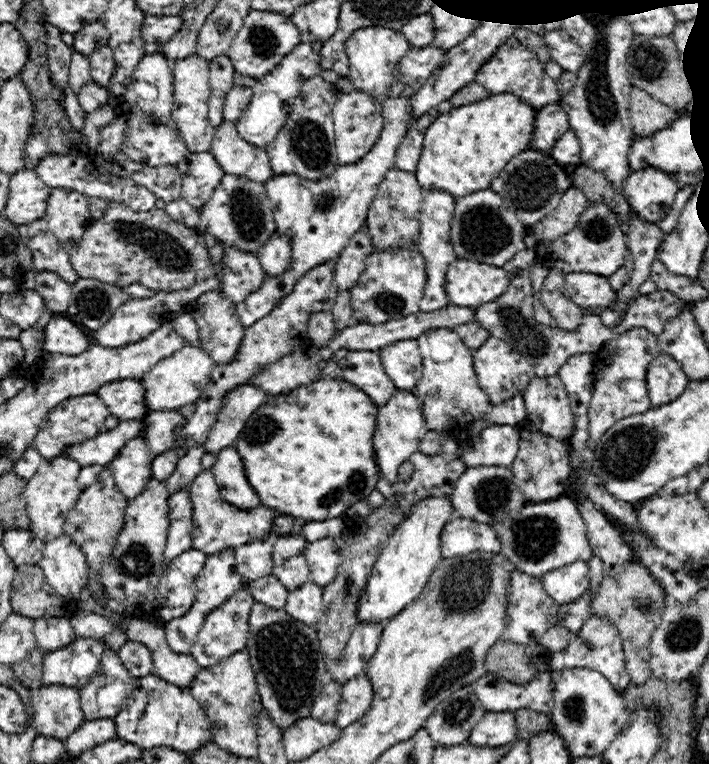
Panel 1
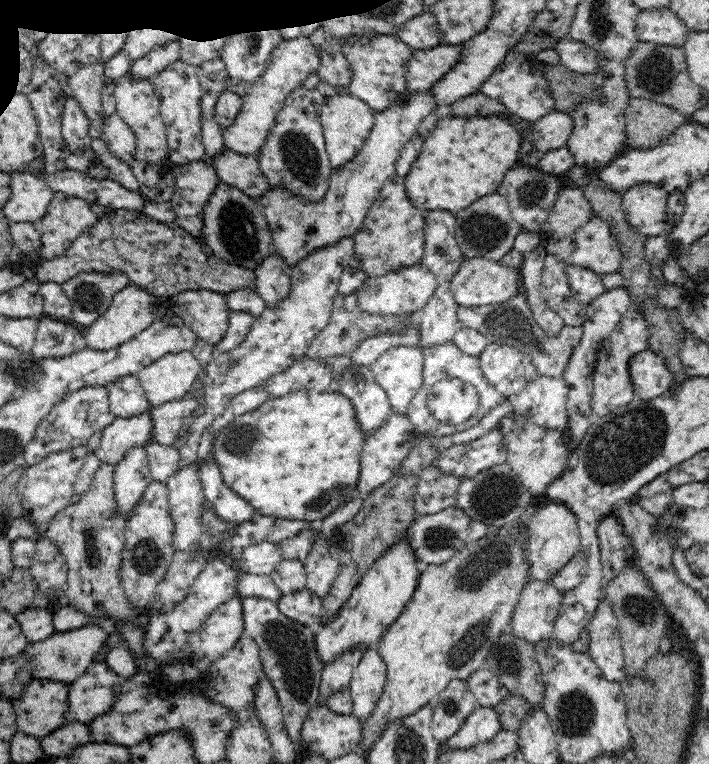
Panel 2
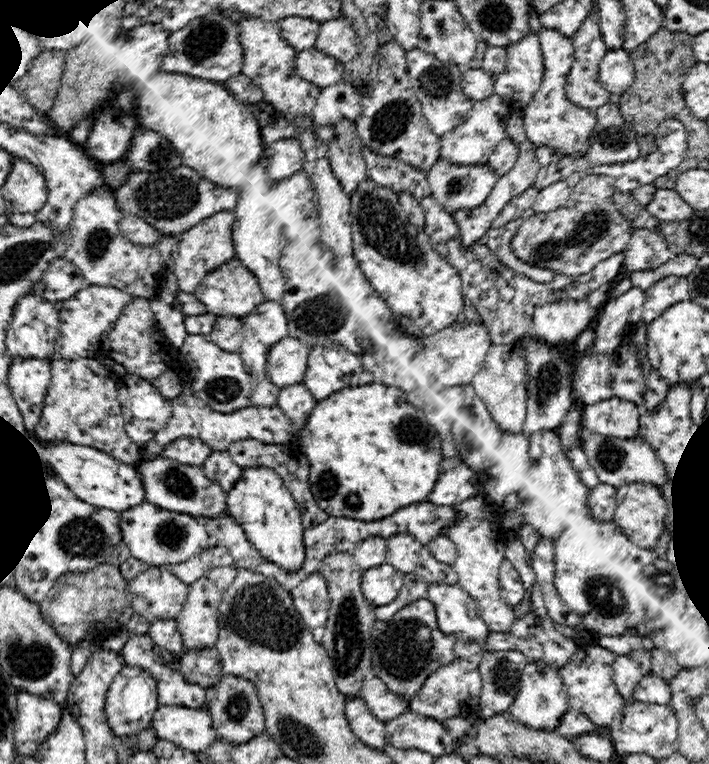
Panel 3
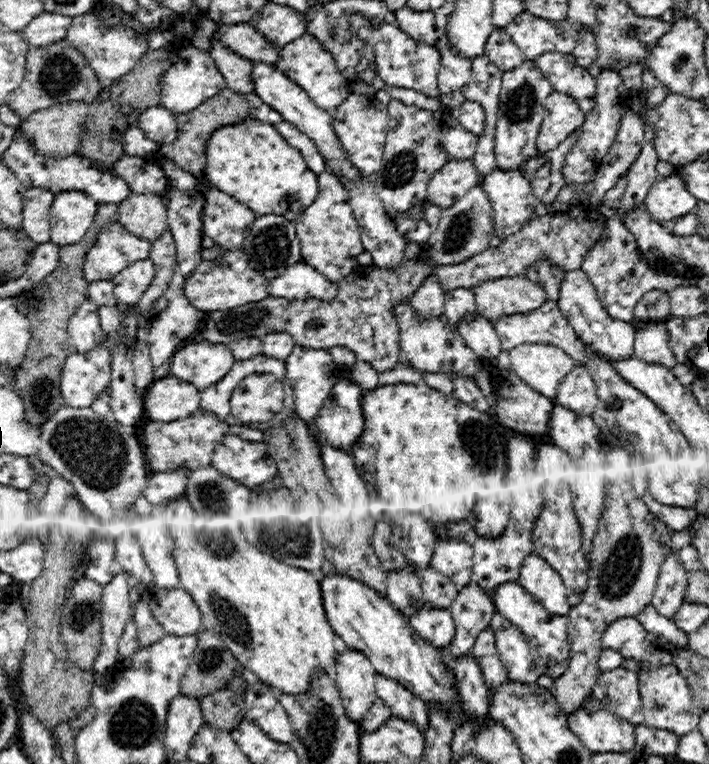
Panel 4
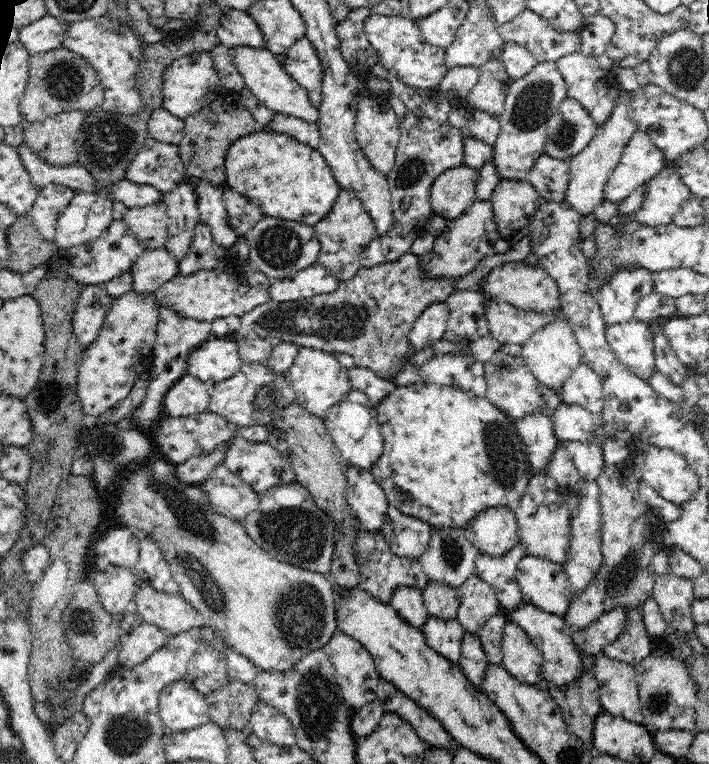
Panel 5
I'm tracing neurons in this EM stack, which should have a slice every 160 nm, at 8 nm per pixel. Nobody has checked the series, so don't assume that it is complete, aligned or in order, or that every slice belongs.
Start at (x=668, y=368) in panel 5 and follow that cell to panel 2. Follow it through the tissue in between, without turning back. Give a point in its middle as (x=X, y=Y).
(x=54, y=338)

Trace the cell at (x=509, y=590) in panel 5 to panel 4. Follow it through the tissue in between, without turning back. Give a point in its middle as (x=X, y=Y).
(x=495, y=561)

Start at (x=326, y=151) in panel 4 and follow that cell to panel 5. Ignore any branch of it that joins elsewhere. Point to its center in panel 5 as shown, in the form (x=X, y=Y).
(x=263, y=74)

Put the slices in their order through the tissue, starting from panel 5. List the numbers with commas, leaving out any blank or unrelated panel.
5, 4, 2, 1, 3

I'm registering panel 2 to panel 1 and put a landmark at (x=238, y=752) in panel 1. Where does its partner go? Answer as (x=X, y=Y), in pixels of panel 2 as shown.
(x=250, y=743)

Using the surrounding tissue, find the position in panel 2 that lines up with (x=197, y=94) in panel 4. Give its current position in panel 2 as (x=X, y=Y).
(x=510, y=101)

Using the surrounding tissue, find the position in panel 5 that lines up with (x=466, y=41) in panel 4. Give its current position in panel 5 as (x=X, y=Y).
(x=471, y=41)

